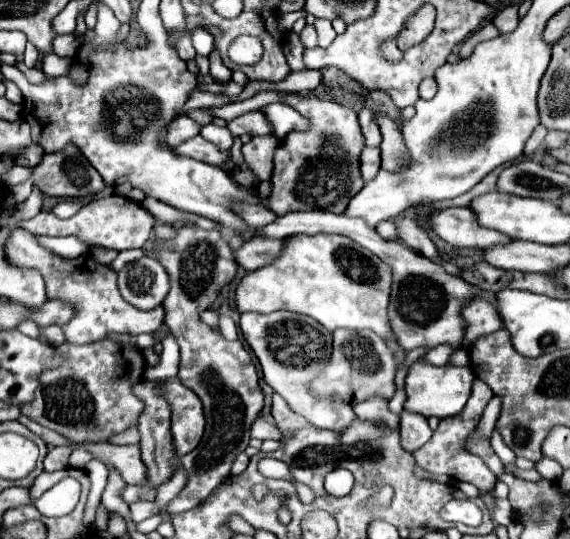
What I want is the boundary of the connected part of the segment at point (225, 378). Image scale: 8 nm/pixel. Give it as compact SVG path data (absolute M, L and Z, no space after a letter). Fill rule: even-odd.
M189 224L177 228L175 232L175 238L155 242L153 254L167 270L171 282L163 308L165 324L175 334L181 350L179 378L201 398L207 424L201 444L193 452L181 456L181 466L187 474L185 488L159 514L175 514L195 508L229 476L231 464L237 454L247 448L253 420L263 408L263 392L249 352L239 340L225 340L221 332L199 320L199 312L209 308L219 290L235 276L237 262L233 258L233 250L221 238L219 230L203 230Z

